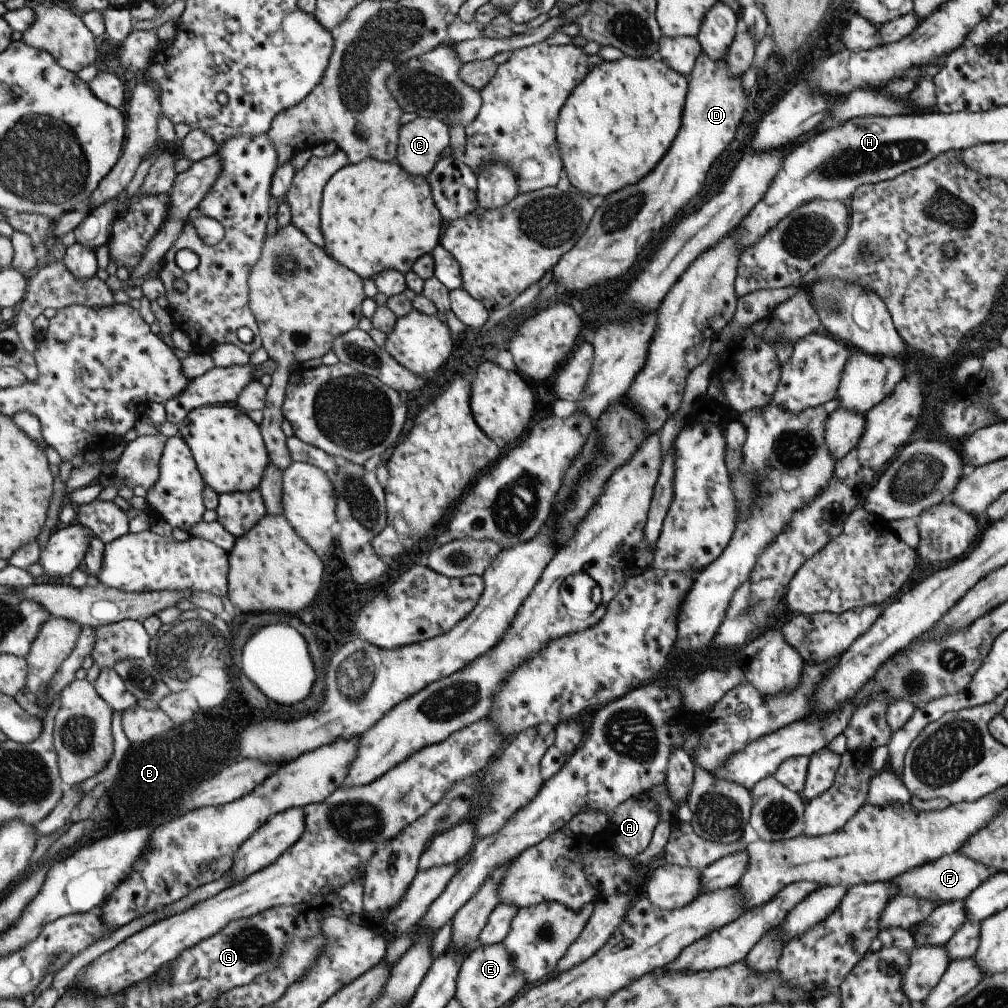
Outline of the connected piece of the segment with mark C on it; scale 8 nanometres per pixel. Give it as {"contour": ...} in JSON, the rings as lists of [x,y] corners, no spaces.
{"contour":[[[416,117],[401,125],[393,162],[412,177],[426,177],[449,142],[448,125],[435,117]]]}

